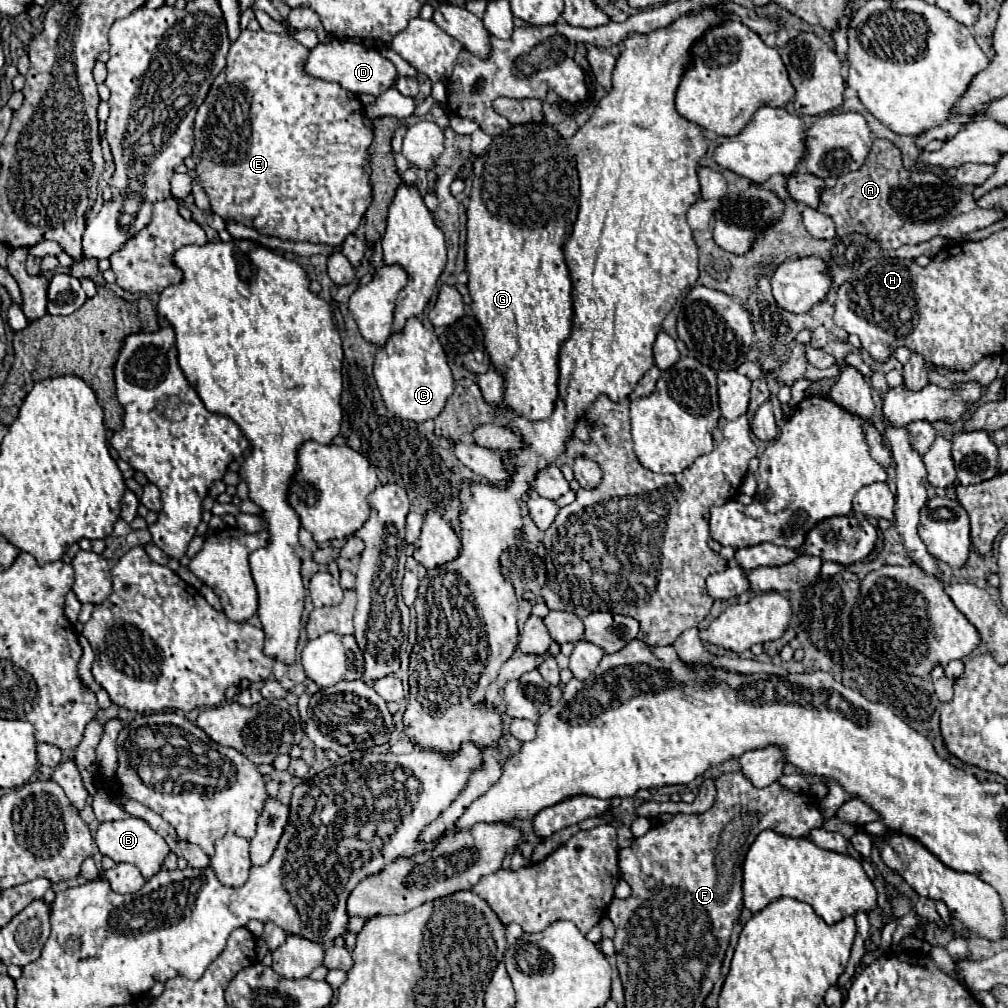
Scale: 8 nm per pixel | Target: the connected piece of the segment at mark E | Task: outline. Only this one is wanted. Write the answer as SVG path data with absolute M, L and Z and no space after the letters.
M243 30L241 36L237 38L237 42L231 44L225 70L221 70L221 74L215 78L205 102L197 110L193 160L197 164L197 168L195 168L197 180L211 202L213 214L219 214L223 220L251 226L263 236L277 236L281 240L291 240L291 242L313 242L313 244L337 246L337 244L343 244L343 240L359 228L359 224L371 204L369 146L373 142L373 130L363 124L363 104L361 104L359 96L349 94L335 82L321 82L319 78L309 78L301 70L301 66L305 64L307 52L309 50L305 46L301 46L297 40L293 40L291 36L269 34L265 30L259 30L259 32Z

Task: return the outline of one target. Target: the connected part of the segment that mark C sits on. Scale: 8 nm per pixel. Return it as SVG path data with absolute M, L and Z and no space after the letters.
M419 318L405 324L403 334L393 334L375 356L375 380L389 412L403 420L425 422L437 418L453 392L453 376L439 338Z

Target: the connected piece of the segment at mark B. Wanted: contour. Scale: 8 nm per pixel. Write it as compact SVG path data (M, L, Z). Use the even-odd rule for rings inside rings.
M127 818L127 820L115 820L115 822L101 822L95 834L95 842L99 846L99 852L113 858L115 862L129 862L141 870L145 878L151 878L161 870L163 858L169 854L167 842L149 828L149 824L141 818Z

